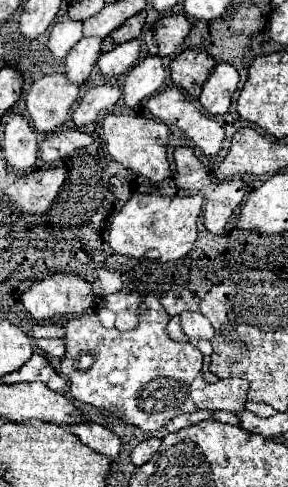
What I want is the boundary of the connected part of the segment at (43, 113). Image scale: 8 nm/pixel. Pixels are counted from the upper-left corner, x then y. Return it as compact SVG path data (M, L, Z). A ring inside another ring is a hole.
M62 73L44 75L42 79L34 81L34 85L30 87L30 91L26 95L26 107L28 107L28 113L32 117L36 131L38 133L52 133L54 129L64 125L68 115L70 115L70 109L76 103L76 99L78 99L78 85L70 83L68 77L62 75Z

